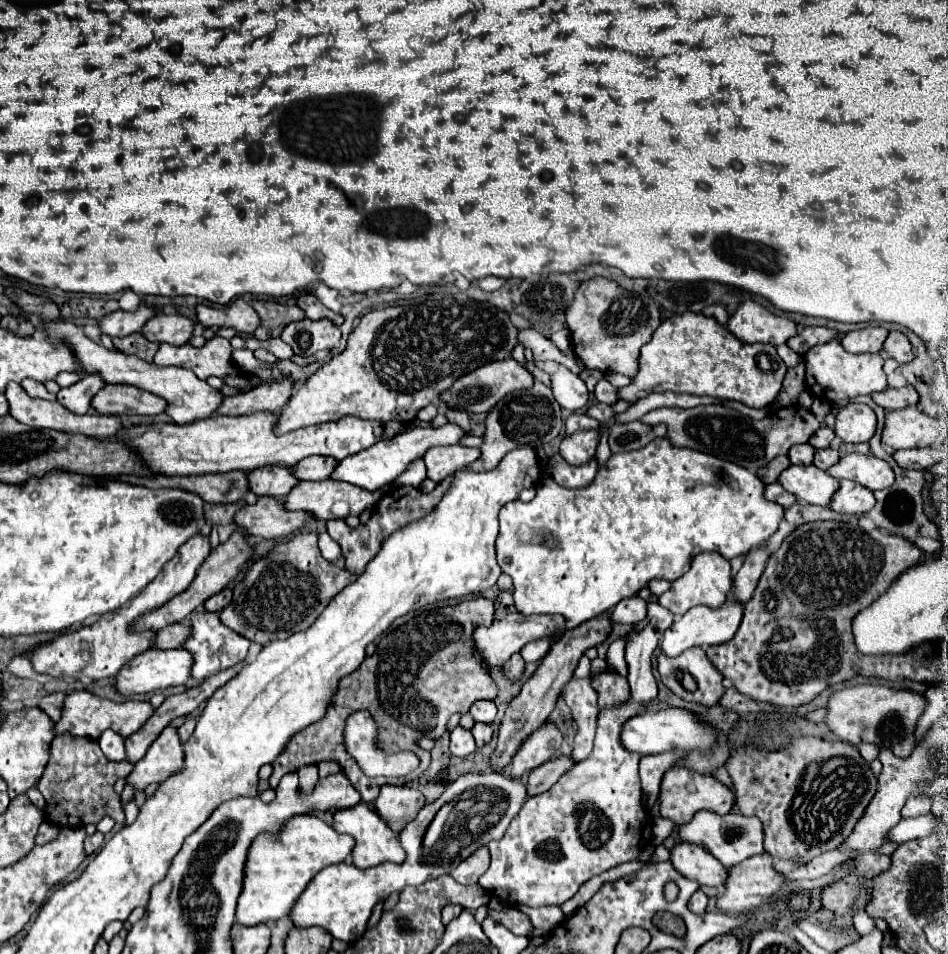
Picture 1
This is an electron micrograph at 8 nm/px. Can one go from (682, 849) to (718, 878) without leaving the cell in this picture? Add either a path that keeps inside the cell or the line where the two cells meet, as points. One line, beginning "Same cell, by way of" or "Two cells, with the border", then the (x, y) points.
Same cell, by way of (692, 858), (704, 862)

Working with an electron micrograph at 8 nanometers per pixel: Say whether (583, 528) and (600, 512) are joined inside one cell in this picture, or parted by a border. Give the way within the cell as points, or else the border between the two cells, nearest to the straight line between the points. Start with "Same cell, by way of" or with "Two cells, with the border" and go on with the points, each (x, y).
Same cell, by way of (590, 516)

